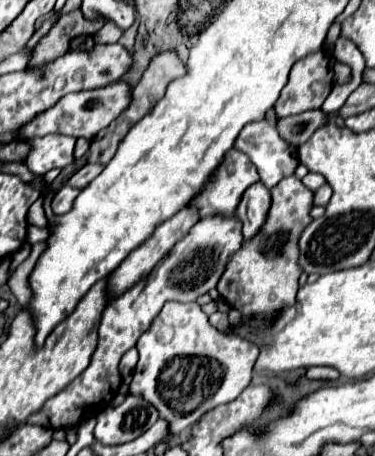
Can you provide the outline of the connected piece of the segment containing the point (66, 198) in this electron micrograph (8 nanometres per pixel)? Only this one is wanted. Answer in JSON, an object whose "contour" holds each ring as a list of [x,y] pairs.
{"contour":[[[71,185],[61,187],[61,189],[55,193],[53,203],[51,203],[55,215],[63,215],[63,213],[67,213],[67,211],[73,207],[73,201],[75,201],[75,197],[77,197],[79,193],[81,193],[81,191],[75,189],[75,187],[71,187]]]}

